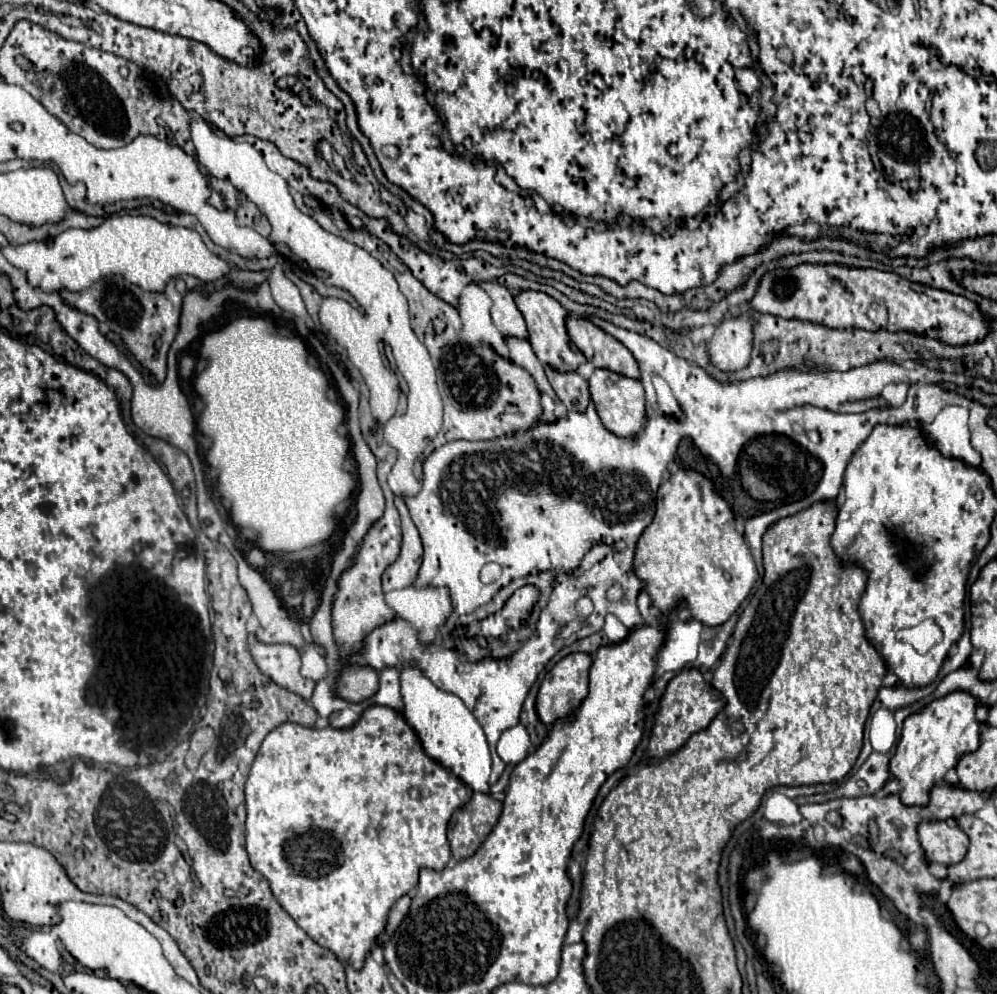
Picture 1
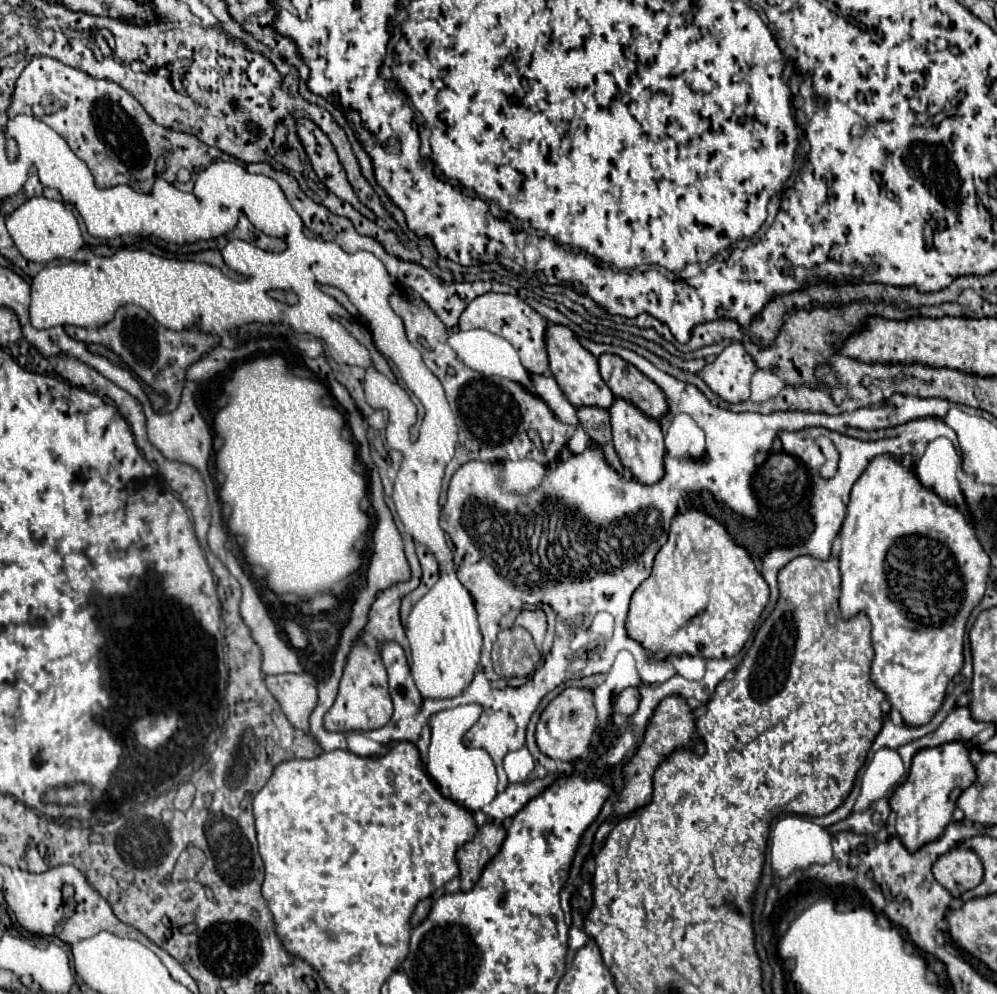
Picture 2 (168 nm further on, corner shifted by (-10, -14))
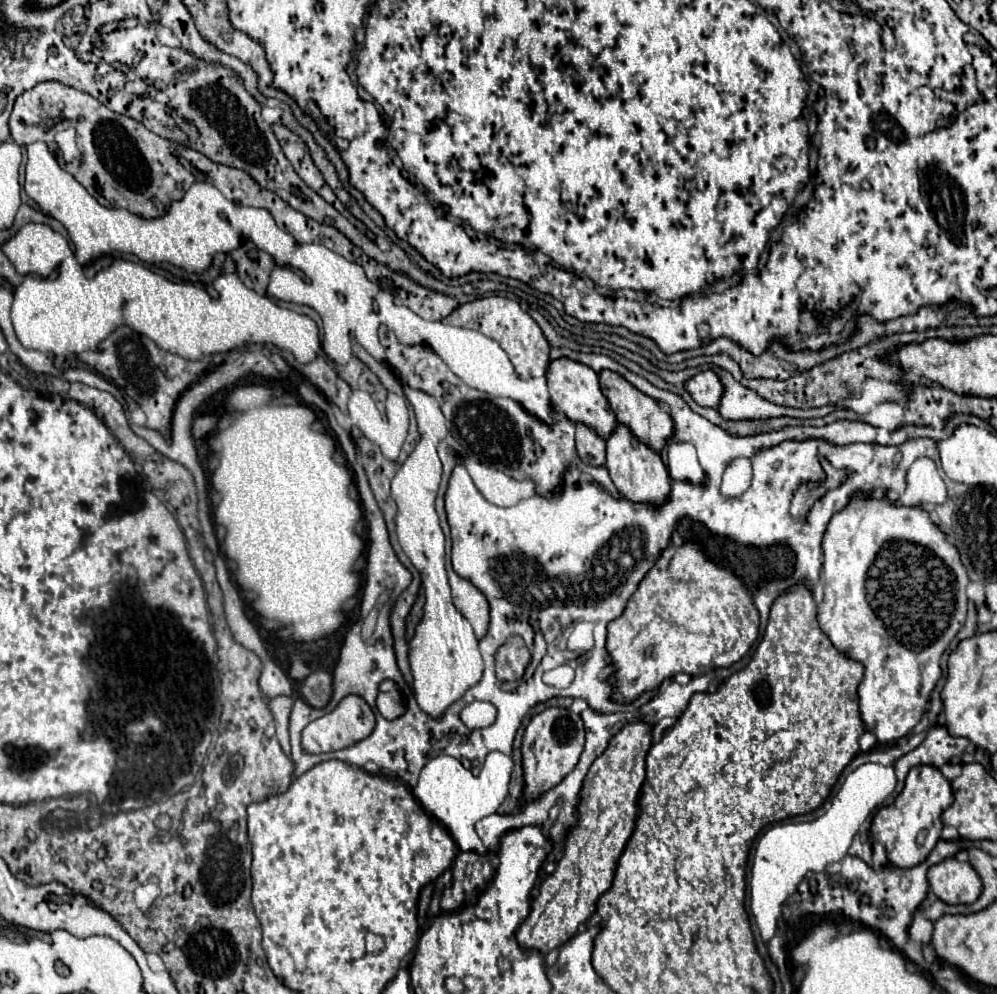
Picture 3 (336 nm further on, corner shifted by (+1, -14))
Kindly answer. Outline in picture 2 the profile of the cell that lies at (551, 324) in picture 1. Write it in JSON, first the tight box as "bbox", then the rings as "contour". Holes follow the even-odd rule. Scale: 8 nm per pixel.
{"bbox":[549,326,615,410],"contour":[[[549,326],[549,366],[551,366],[551,374],[555,376],[559,388],[563,390],[563,394],[567,396],[567,400],[575,406],[575,408],[583,408],[583,406],[597,406],[597,408],[605,408],[609,410],[615,396],[609,390],[609,386],[603,382],[601,374],[599,374],[599,362],[591,352],[585,352],[585,348],[581,348],[579,340],[575,338],[575,334],[567,328],[567,326]]]}

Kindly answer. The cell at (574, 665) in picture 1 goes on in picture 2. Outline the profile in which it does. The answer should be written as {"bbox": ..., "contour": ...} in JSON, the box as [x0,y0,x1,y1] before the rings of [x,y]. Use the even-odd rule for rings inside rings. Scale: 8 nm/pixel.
{"bbox":[535,688,595,764],"contour":[[[567,688],[555,700],[551,700],[549,706],[543,710],[543,714],[537,722],[535,740],[537,740],[541,754],[545,754],[553,760],[563,760],[563,762],[573,764],[587,756],[593,732],[595,732],[593,694],[583,688]]]}

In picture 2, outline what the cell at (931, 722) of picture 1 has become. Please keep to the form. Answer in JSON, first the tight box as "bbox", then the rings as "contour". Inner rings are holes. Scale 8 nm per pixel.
{"bbox":[889,742,975,852],"contour":[[[949,742],[937,748],[925,748],[915,754],[909,778],[901,784],[889,798],[889,808],[895,812],[895,830],[901,844],[915,852],[921,846],[941,838],[943,830],[951,822],[955,802],[965,788],[975,780],[975,768],[969,760],[969,750],[965,742]]]}

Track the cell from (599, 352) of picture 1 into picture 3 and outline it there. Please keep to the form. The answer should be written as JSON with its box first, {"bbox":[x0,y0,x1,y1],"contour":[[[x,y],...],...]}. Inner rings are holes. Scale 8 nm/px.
{"bbox":[600,370,674,452],"contour":[[[602,370],[600,372],[600,388],[602,388],[602,394],[608,398],[616,418],[622,424],[626,424],[638,440],[648,444],[652,450],[660,452],[666,438],[672,434],[672,428],[674,428],[670,414],[656,400],[650,400],[650,396],[642,396],[642,392],[638,392],[638,388],[634,388],[624,376],[618,376],[618,372]]]}

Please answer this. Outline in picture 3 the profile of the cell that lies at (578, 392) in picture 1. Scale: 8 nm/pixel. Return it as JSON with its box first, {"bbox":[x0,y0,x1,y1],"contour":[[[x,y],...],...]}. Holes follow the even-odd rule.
{"bbox":[576,422,606,466],"contour":[[[576,422],[576,450],[584,464],[590,466],[602,466],[606,460],[604,454],[604,438],[598,436],[598,432],[582,422]]]}

